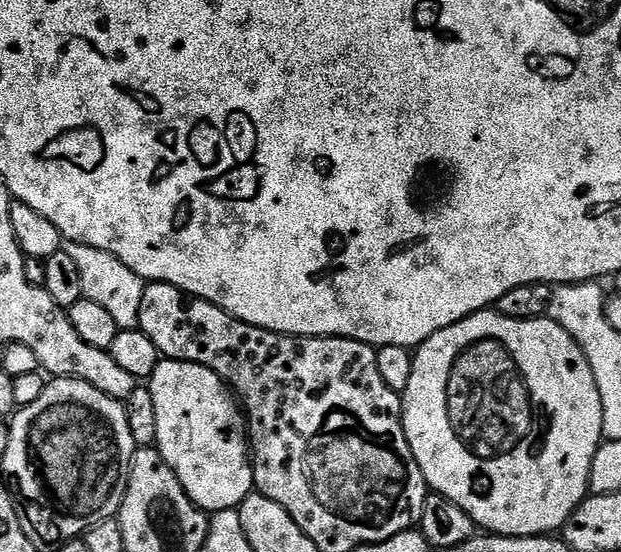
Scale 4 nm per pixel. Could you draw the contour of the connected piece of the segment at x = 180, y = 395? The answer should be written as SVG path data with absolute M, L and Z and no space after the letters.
M162 359L149 377L147 387L151 398L155 398L155 446L163 454L167 466L175 470L175 478L179 478L187 498L206 514L237 508L254 491L253 466L247 443L247 421L225 381L207 366Z

